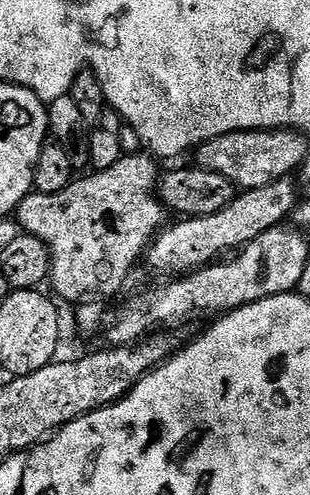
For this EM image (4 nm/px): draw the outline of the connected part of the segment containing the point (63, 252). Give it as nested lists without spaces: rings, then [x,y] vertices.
[[[140,152],[138,154],[129,154],[121,160],[117,160],[117,164],[113,164],[113,168],[105,168],[88,173],[86,176],[76,177],[67,185],[61,192],[53,192],[52,194],[40,194],[32,192],[24,198],[17,211],[17,219],[19,218],[19,230],[25,234],[32,234],[37,240],[41,240],[47,245],[47,250],[51,253],[51,276],[49,286],[56,290],[54,293],[60,299],[64,298],[67,302],[75,302],[74,304],[83,304],[88,300],[99,300],[95,298],[111,298],[123,285],[127,282],[127,277],[131,274],[131,269],[135,266],[135,261],[140,261],[141,256],[146,255],[147,247],[155,241],[156,234],[164,229],[165,223],[169,218],[168,211],[165,209],[162,202],[159,200],[157,193],[157,183],[161,177],[161,170],[158,170],[156,159],[150,153]]]

